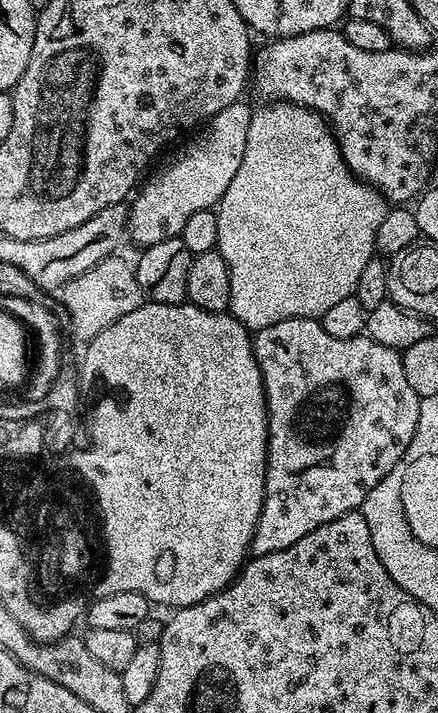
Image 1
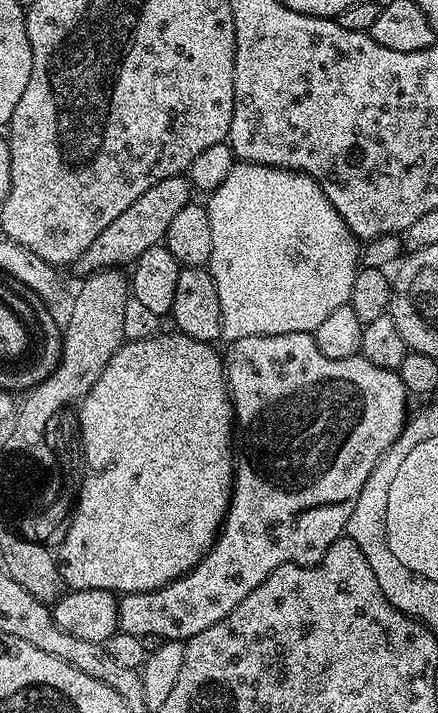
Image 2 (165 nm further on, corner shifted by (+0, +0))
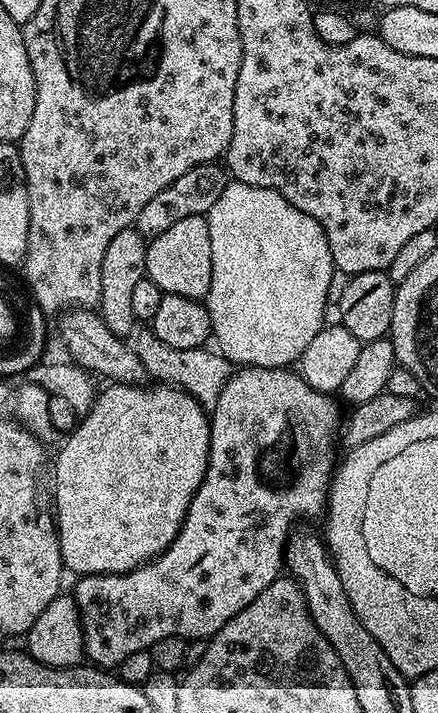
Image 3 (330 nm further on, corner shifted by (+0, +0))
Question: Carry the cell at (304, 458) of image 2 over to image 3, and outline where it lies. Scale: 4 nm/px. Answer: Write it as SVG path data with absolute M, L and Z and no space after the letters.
M240 366L233 371L222 386L215 404L211 405L208 465L172 545L161 556L148 561L141 568L135 568L122 574L90 574L81 576L75 581L77 584L74 599L76 609L80 611L80 625L84 635L84 655L95 667L101 670L119 669L120 664L126 662L126 658L130 658L130 654L149 651L154 646L154 642L159 642L162 638L180 636L185 642L207 641L215 632L222 630L222 626L226 626L226 622L230 622L230 618L234 618L234 614L238 614L246 606L250 606L250 602L254 602L254 598L258 598L258 594L262 594L262 590L266 590L266 586L270 586L270 582L281 579L284 568L284 546L288 542L289 533L293 531L292 523L295 520L304 520L307 516L323 517L326 512L328 490L332 486L334 475L332 443L335 440L337 442L338 433L342 428L342 416L340 418L340 408L336 405L336 400L335 395L311 388L301 378L299 371L289 370L287 367Z

